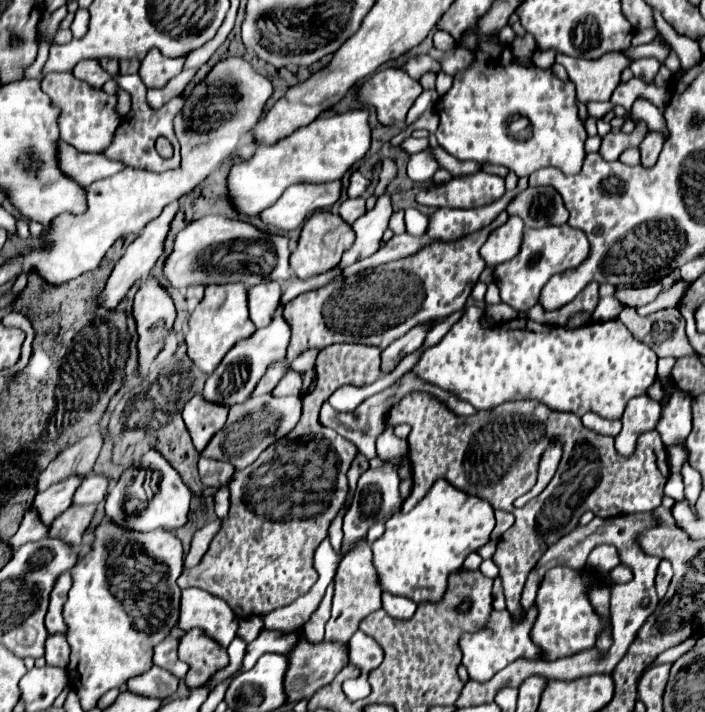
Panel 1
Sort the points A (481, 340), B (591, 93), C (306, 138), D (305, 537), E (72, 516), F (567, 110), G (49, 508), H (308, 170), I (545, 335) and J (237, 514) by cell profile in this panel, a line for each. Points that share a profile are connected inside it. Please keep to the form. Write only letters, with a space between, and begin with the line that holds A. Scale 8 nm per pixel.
A I
B
C H
D J
E
F
G

